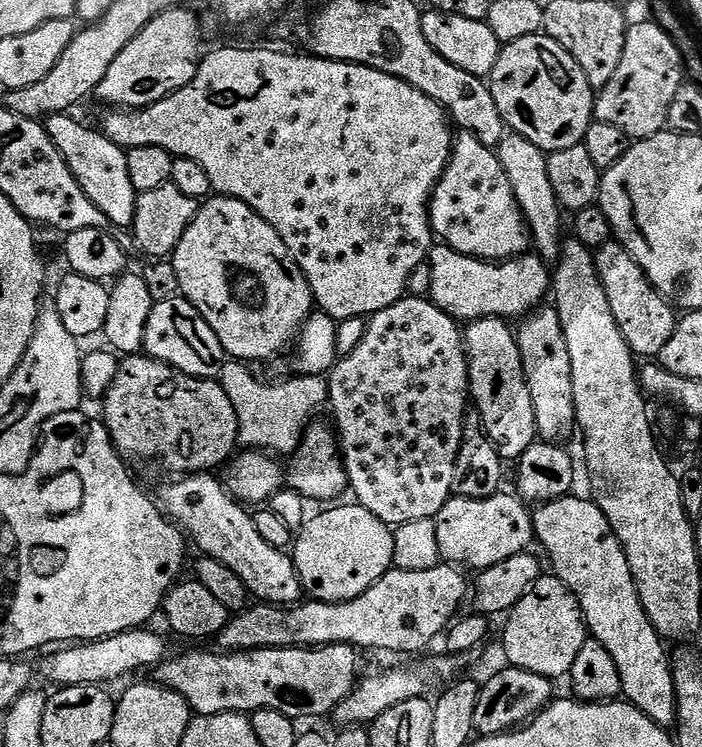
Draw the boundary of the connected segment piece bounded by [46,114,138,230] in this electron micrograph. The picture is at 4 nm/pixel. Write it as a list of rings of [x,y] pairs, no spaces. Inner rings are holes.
[[[72,114],[49,116],[46,127],[54,146],[58,146],[62,158],[66,158],[74,178],[78,178],[82,190],[86,190],[86,198],[90,198],[90,202],[94,202],[94,206],[102,210],[105,221],[109,225],[117,224],[124,230],[131,229],[138,193],[134,182],[130,182],[127,151],[99,127],[87,128],[82,121],[75,120]]]

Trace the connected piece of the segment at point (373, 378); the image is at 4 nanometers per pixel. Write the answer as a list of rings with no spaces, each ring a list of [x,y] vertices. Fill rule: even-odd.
[[[405,295],[403,300],[394,302],[394,306],[386,306],[386,310],[378,310],[367,317],[364,333],[360,341],[353,346],[352,352],[339,357],[332,366],[332,371],[327,377],[328,398],[331,419],[334,421],[335,431],[338,433],[338,443],[344,457],[344,469],[348,475],[348,486],[355,503],[360,504],[370,514],[378,517],[383,524],[395,526],[414,522],[418,518],[433,519],[446,506],[446,502],[453,495],[454,470],[458,462],[460,447],[464,441],[464,421],[470,408],[470,389],[468,386],[468,352],[464,349],[464,333],[461,325],[450,314],[446,314],[431,299],[423,296]]]

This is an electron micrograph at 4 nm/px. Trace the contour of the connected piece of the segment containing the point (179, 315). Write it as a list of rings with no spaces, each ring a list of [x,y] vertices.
[[[179,294],[153,303],[152,313],[146,322],[143,351],[156,360],[163,360],[177,372],[197,378],[211,377],[226,360],[226,353],[218,334],[210,330],[206,318],[198,314],[195,306]]]

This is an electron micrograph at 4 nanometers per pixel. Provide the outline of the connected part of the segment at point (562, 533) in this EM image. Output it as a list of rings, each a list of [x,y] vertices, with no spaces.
[[[569,494],[541,503],[532,512],[532,530],[548,551],[551,571],[576,596],[591,639],[610,652],[618,666],[621,693],[646,718],[668,730],[676,723],[674,664],[640,601],[626,554],[602,510],[591,498]]]

